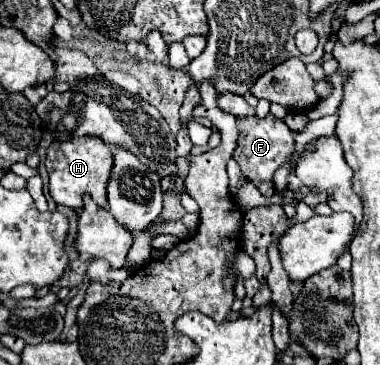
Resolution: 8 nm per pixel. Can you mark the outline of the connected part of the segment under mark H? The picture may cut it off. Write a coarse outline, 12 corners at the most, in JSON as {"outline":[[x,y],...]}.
{"outline":[[94,136],[50,144],[56,204],[106,204],[112,146]]}

